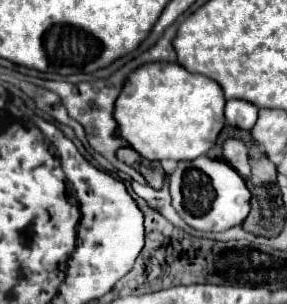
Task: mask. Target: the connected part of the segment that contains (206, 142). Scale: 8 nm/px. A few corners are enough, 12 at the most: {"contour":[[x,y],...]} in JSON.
{"contour":[[145,63],[115,101],[145,159],[205,155],[223,91],[179,63]]}

